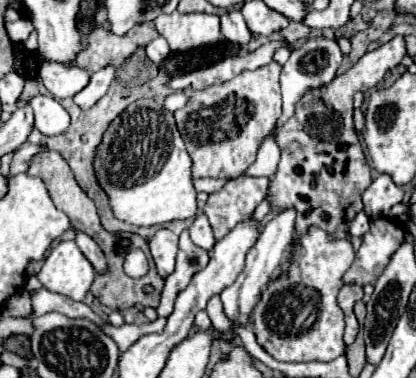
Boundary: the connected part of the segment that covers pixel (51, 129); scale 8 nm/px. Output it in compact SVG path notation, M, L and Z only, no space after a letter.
M34 96L30 100L30 106L34 108L36 116L36 128L46 136L58 136L64 134L70 126L70 114L66 108L54 100L52 96Z

